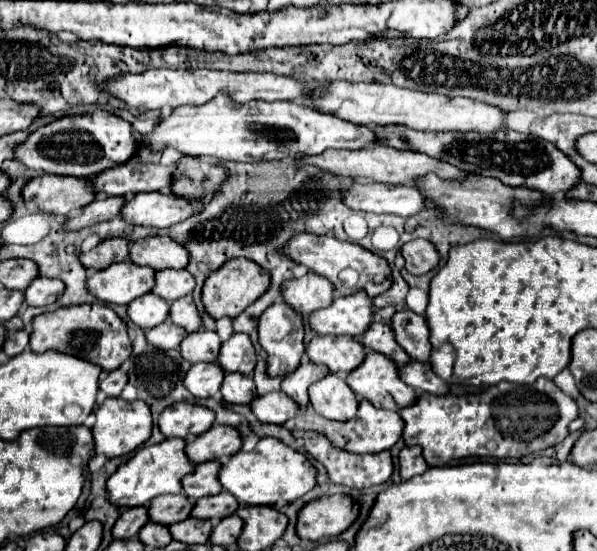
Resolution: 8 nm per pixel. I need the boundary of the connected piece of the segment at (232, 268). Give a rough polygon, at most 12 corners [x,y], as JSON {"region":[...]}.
{"region":[[244,257],[202,287],[216,319],[236,317],[268,291],[270,275]]}

